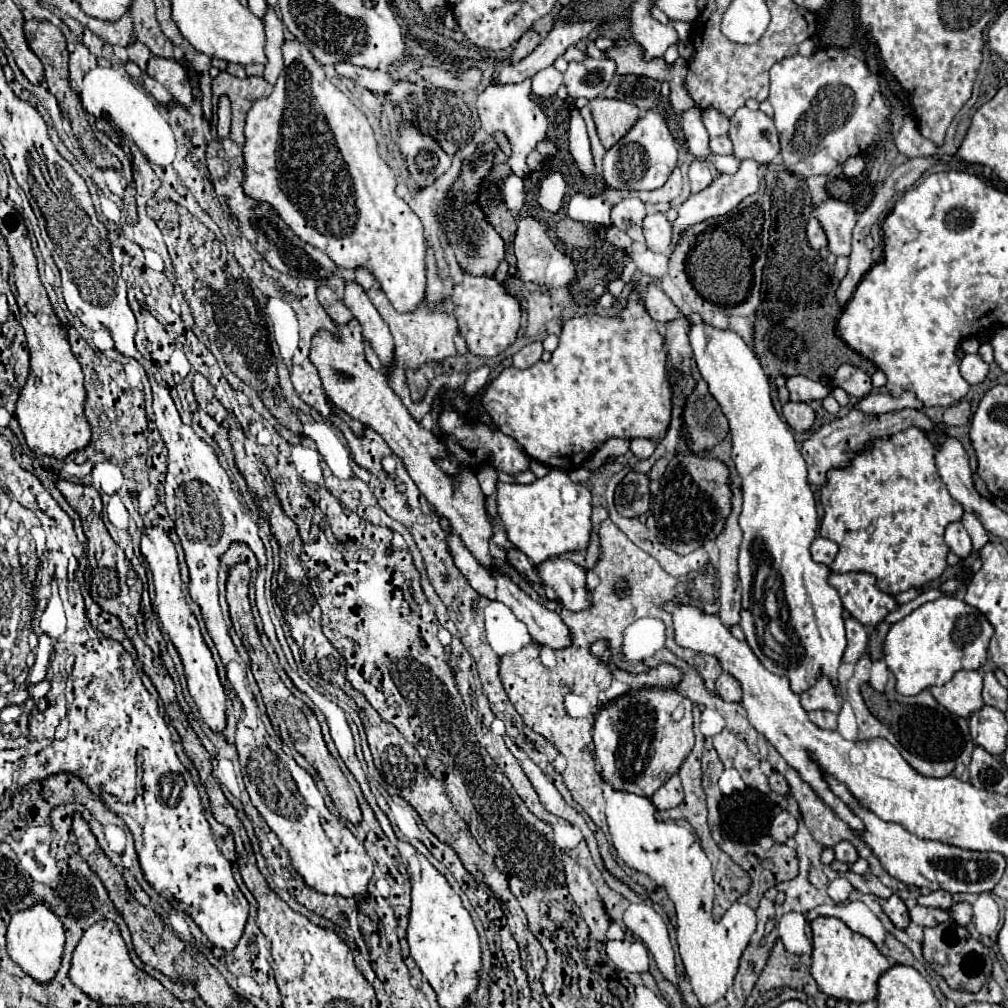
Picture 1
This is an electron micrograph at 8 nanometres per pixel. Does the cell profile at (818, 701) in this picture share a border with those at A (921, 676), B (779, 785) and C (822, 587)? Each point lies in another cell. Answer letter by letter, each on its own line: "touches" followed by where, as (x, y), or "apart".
A: apart
B: apart
C: touches (817, 682)

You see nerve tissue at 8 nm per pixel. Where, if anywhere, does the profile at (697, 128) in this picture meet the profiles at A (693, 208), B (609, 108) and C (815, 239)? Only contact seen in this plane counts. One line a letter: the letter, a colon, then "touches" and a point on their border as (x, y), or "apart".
A: apart
B: apart
C: apart

